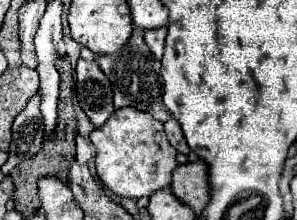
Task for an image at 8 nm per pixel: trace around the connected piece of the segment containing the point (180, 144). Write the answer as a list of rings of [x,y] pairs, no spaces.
[[[170,118],[168,122],[164,122],[164,130],[166,130],[166,134],[168,134],[168,142],[170,142],[180,154],[190,154],[190,148],[188,148],[188,144],[186,144],[186,140],[184,140],[184,134],[182,134],[182,130],[180,130],[180,126],[178,126],[178,122],[176,122],[174,118]]]

